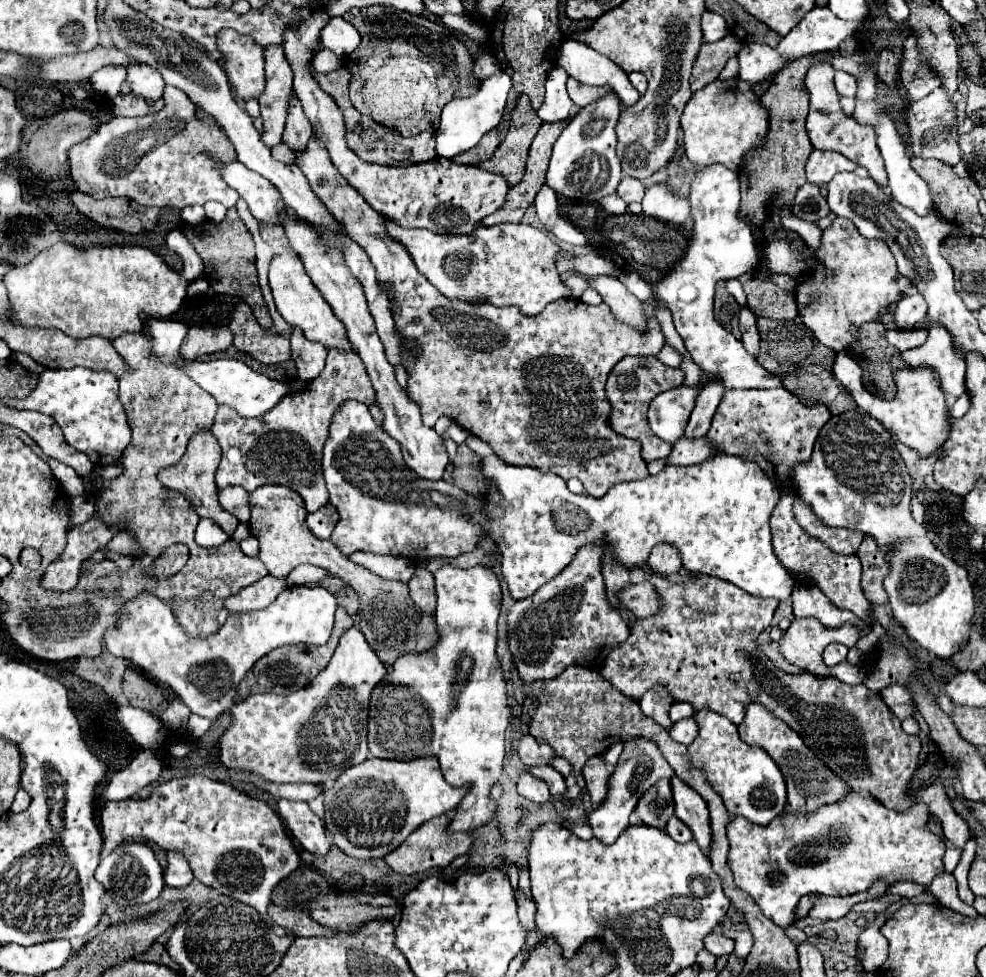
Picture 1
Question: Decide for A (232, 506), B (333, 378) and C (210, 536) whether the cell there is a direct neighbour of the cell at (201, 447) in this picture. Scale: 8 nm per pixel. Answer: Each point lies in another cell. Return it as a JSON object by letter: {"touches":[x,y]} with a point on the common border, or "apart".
{"A":{"touches":[225,509]},"B":{"touches":[219,459]},"C":{"touches":[217,524]}}

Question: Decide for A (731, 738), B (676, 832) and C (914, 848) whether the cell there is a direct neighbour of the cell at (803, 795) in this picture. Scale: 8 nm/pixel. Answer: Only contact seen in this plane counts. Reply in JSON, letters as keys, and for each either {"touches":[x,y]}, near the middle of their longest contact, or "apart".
{"A":{"touches":[772,759]},"B":"apart","C":{"touches":[818,808]}}

